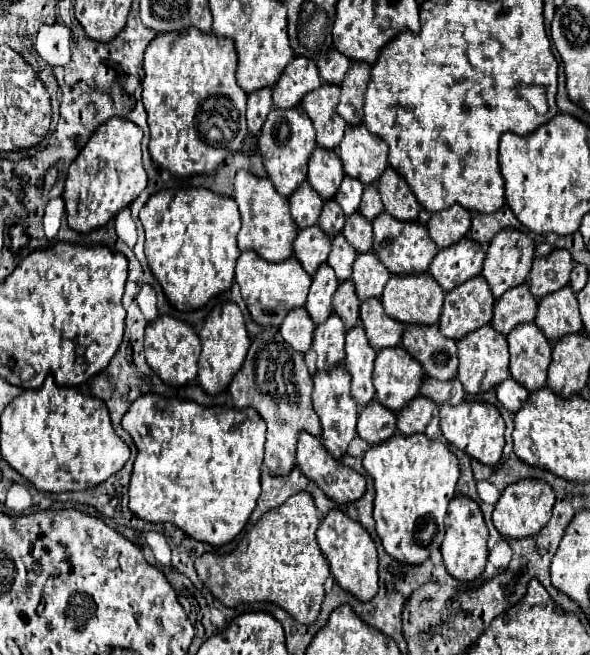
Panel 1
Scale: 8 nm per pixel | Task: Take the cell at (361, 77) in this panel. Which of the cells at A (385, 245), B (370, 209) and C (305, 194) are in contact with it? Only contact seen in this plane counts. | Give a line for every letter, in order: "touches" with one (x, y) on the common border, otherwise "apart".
A: apart
B: apart
C: apart

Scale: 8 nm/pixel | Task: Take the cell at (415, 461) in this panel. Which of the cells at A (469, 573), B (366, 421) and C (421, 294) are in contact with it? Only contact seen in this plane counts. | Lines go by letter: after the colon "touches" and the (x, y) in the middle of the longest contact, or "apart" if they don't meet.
A: touches (445, 520)
B: touches (384, 441)
C: apart

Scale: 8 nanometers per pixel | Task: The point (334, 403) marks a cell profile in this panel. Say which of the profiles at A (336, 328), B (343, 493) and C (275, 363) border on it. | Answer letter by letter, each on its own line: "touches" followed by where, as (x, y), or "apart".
A: touches (330, 369)
B: touches (328, 450)
C: touches (313, 407)

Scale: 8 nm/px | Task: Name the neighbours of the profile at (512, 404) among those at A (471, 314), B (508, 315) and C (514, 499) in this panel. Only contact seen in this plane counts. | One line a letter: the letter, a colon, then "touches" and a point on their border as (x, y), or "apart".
A: apart
B: apart
C: apart

